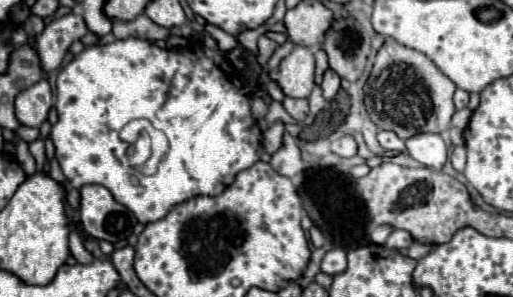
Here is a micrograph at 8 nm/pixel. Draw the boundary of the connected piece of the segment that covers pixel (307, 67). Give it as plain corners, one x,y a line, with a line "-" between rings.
284,42
266,64
272,82
290,98
308,98
314,88
314,54
310,48

